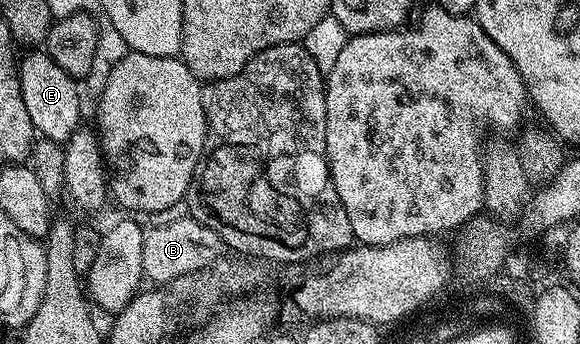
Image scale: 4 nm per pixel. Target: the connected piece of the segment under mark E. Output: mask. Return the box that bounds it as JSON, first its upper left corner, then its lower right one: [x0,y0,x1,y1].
[17,49,82,145]

